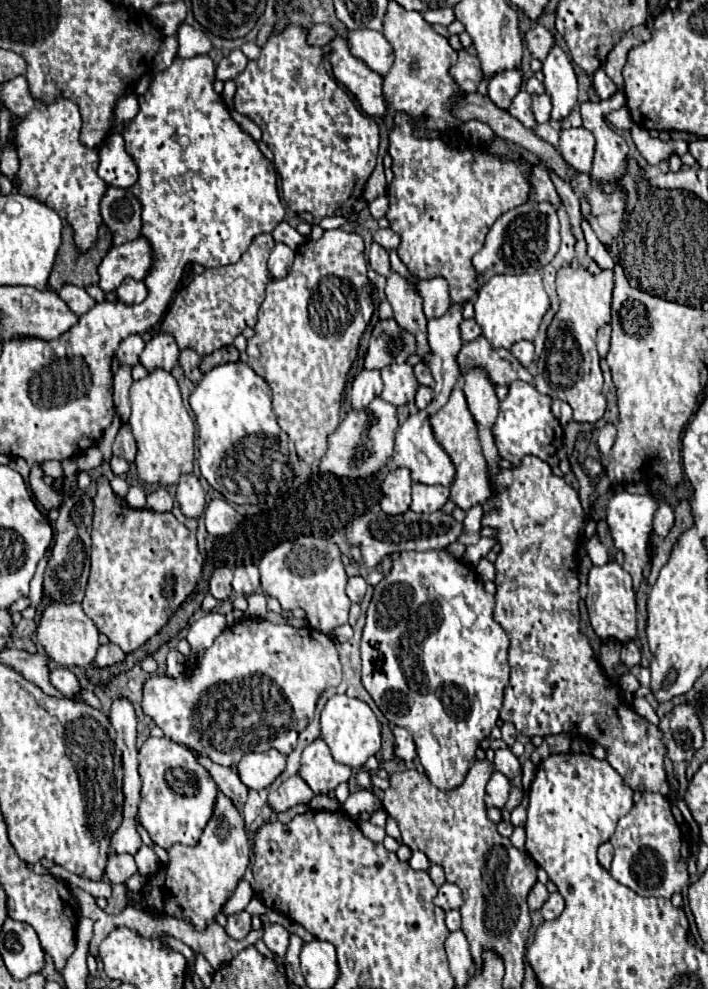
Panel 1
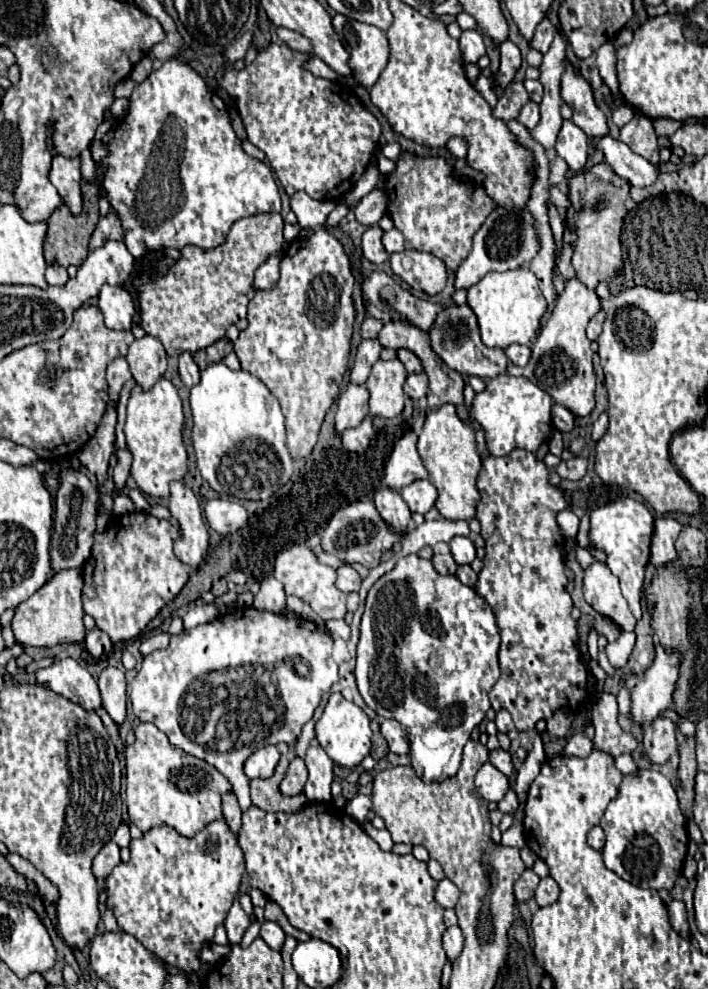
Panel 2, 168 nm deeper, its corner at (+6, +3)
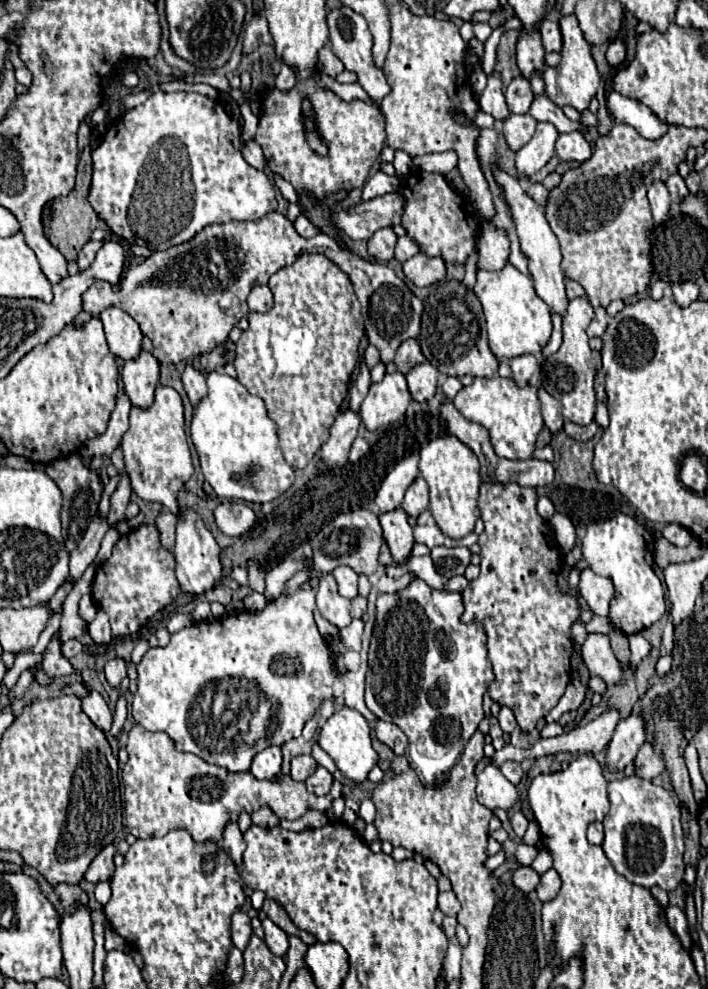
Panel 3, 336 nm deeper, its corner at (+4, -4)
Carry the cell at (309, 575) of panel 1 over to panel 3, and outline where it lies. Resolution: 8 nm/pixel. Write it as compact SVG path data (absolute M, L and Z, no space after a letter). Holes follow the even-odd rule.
M331 574L321 576L321 584L319 584L315 600L317 600L317 610L321 612L321 616L329 620L333 626L345 628L351 624L351 616L349 616L351 602L349 598L343 598L337 592L337 584Z

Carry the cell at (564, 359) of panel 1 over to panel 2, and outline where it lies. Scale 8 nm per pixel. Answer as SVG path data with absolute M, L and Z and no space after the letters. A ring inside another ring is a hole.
M577 277L565 283L563 293L551 311L549 321L537 335L531 347L531 359L523 367L523 377L533 381L539 389L545 389L555 403L567 407L573 415L587 417L595 409L595 371L593 371L593 351L591 341L585 335L589 319L601 311L601 299L595 289L583 285Z

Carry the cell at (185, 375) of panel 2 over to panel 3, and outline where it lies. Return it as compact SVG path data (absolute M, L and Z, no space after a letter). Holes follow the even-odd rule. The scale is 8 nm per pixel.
M187 366L185 372L183 372L183 386L185 386L185 392L193 404L193 408L201 402L201 398L207 394L207 384L205 384L205 376L195 370L193 366Z

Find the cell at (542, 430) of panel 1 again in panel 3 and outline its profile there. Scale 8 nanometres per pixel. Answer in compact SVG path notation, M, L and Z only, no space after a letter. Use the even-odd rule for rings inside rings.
M491 376L491 378L473 378L471 386L463 386L453 398L455 408L471 422L477 422L489 430L493 448L497 456L509 460L527 460L535 450L537 434L543 426L541 402L537 398L537 388L527 386L519 388L511 378Z

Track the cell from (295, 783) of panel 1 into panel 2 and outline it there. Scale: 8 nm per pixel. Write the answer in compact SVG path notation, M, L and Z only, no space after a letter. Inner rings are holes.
M295 757L295 759L289 763L287 773L285 773L285 777L281 779L281 783L279 783L279 793L285 795L285 797L301 795L301 793L303 793L303 787L305 787L305 781L307 781L305 763L303 763L303 759Z

